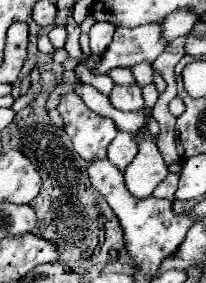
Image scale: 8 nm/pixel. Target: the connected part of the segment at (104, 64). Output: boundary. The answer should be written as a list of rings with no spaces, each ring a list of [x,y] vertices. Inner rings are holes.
[[[138,26],[138,28],[116,28],[114,40],[102,56],[96,74],[106,74],[112,68],[132,68],[140,62],[154,62],[166,48],[160,38],[160,26]]]

